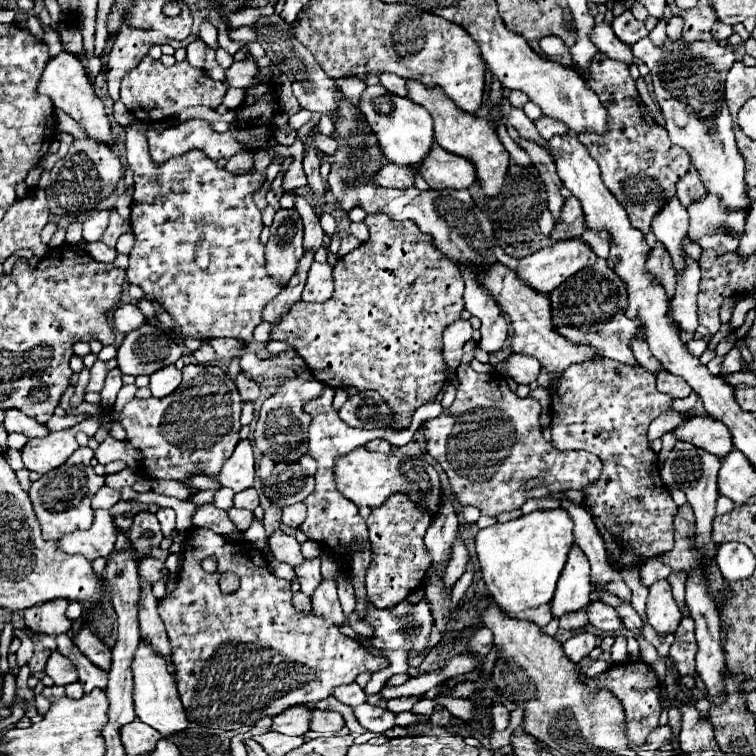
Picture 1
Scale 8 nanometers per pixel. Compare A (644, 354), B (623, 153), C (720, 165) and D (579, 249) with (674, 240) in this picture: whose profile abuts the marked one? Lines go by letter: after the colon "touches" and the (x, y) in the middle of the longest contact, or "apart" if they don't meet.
A: apart
B: touches (659, 212)
C: apart
D: apart

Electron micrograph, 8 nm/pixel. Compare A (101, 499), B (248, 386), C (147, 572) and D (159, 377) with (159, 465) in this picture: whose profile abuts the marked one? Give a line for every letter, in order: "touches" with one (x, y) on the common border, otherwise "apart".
A: apart
B: touches (238, 391)
C: apart
D: touches (173, 390)

